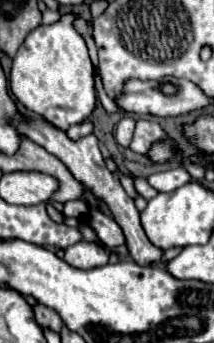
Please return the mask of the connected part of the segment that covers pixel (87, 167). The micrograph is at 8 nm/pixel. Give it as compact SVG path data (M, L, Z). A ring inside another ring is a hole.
M25 117L17 123L17 131L19 135L31 139L33 143L41 145L43 149L47 149L51 155L55 155L59 161L63 161L63 165L71 171L71 175L85 187L87 193L91 193L97 201L101 201L103 205L107 205L107 209L113 213L113 219L117 221L117 225L121 227L123 235L125 235L125 245L131 253L131 257L139 263L139 265L155 265L161 259L161 249L155 249L149 241L147 235L143 233L143 227L139 223L139 211L133 205L133 199L125 193L125 189L121 187L119 179L105 167L105 161L101 157L99 145L97 145L97 137L91 133L79 141L71 141L61 129L55 129L53 125L49 125L43 119L31 119Z

